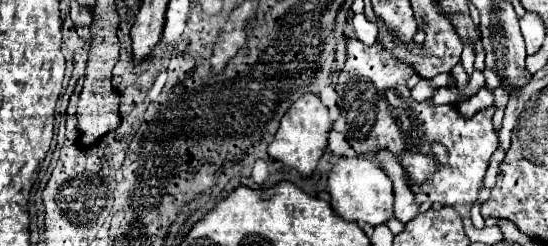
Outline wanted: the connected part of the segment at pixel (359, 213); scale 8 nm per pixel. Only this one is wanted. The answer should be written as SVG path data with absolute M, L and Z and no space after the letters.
M343 156L343 158L333 160L333 170L329 172L329 194L331 194L333 210L345 220L367 222L371 226L379 226L379 224L393 218L393 184L391 184L391 178L373 160L367 160L363 156L355 156L355 158Z

